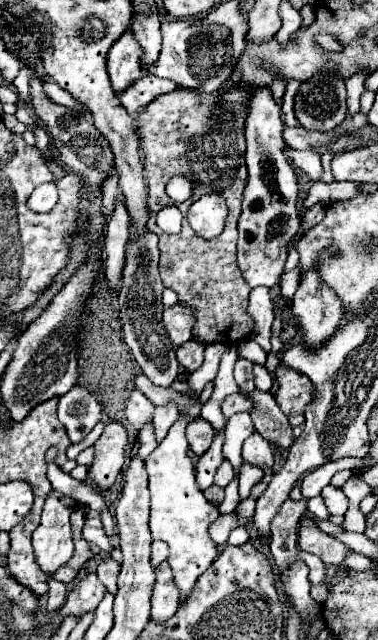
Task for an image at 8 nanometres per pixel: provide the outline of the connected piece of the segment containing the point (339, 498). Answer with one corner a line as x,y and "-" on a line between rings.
326,485
320,493
320,497
324,499
324,505
328,509
328,513
332,515
344,515
348,509
348,498
344,495
341,488
334,485

